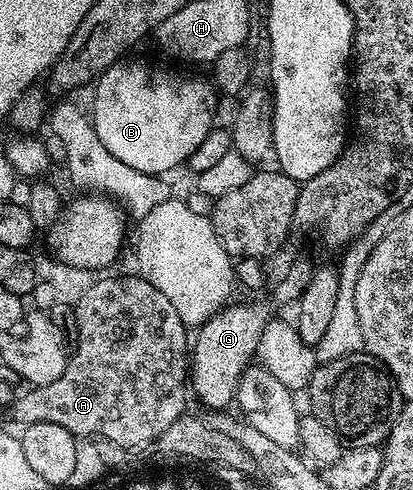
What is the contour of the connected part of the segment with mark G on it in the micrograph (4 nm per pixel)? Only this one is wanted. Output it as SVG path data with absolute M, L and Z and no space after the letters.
M236 303L221 308L219 312L212 316L206 323L197 330L196 343L192 345L190 353L190 385L194 394L208 407L212 409L220 409L228 403L235 400L236 390L240 378L251 364L258 352L260 337L267 324L271 322L269 307L264 303Z

